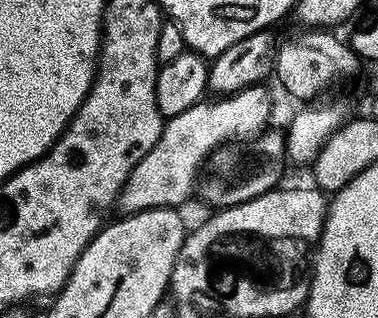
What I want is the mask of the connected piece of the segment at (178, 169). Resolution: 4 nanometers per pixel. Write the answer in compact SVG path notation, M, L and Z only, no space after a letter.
M263 85L247 86L245 90L240 90L237 94L217 97L216 102L201 100L195 106L186 108L178 116L167 119L164 123L164 130L160 133L158 144L138 160L134 172L126 180L126 184L120 190L118 206L125 215L137 214L139 210L153 210L154 208L183 207L183 202L192 194L192 189L196 186L196 173L200 170L200 165L207 163L210 156L215 155L221 149L223 142L236 144L239 138L251 140L261 133L269 125L268 117L272 114L272 98L264 91Z

